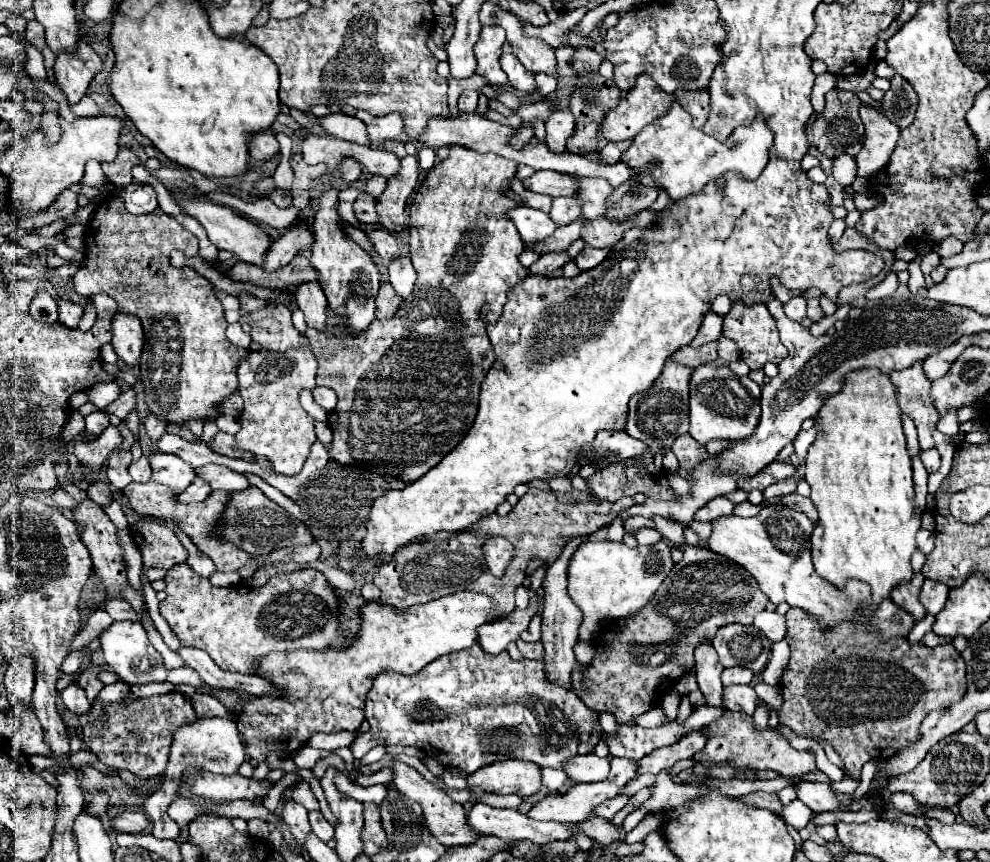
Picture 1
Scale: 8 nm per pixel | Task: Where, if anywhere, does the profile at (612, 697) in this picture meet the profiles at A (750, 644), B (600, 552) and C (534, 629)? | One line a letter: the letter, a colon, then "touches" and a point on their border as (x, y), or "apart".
A: touches (730, 623)
B: touches (646, 603)
C: apart

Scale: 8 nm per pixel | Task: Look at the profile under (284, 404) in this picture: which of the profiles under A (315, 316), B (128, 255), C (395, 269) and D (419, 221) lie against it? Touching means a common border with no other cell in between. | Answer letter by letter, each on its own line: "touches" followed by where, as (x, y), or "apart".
A: apart
B: touches (236, 367)
C: apart
D: touches (317, 363)

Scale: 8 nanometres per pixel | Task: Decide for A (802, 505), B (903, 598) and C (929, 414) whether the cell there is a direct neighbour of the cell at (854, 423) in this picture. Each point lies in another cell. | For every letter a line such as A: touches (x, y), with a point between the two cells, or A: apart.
A: touches (816, 510)
B: touches (899, 585)
C: touches (897, 393)

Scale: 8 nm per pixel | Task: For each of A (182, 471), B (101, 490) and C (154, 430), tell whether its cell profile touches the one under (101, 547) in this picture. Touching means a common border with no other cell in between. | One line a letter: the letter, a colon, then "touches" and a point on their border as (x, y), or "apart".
A: apart
B: touches (95, 502)
C: apart

